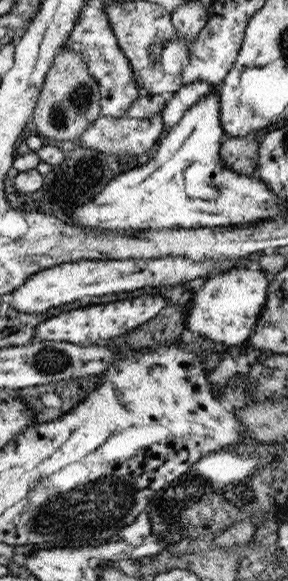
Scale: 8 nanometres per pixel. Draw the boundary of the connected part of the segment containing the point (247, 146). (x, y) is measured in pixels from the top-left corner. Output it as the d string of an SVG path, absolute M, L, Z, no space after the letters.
M255 132L239 137L226 136L222 142L219 159L227 169L243 175L251 176L256 170L259 139Z

